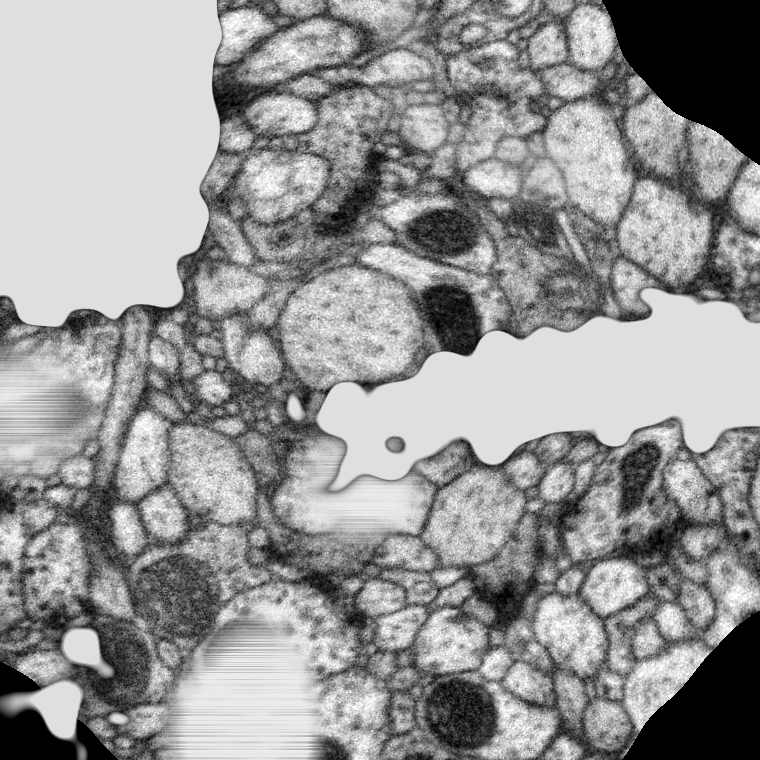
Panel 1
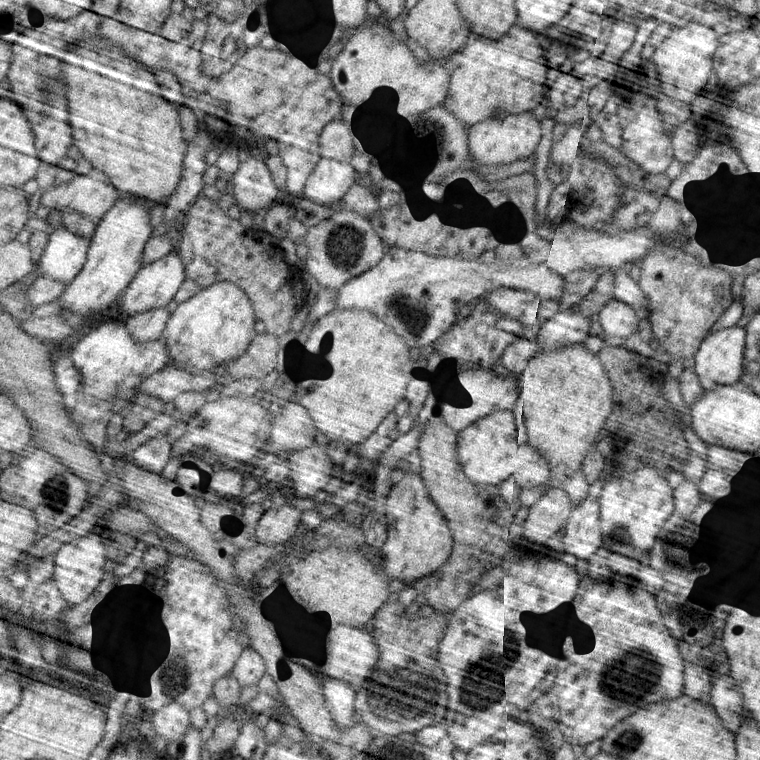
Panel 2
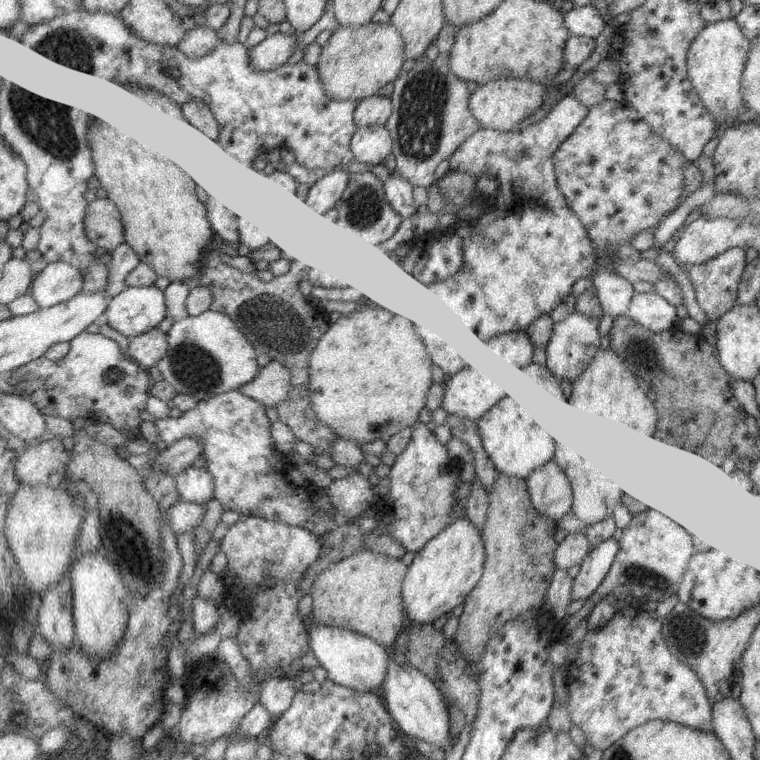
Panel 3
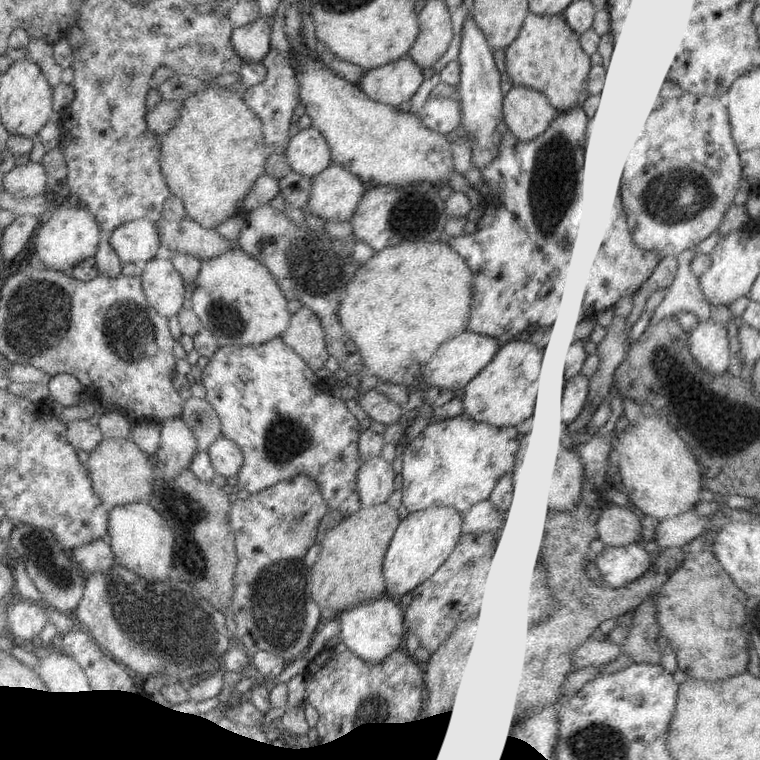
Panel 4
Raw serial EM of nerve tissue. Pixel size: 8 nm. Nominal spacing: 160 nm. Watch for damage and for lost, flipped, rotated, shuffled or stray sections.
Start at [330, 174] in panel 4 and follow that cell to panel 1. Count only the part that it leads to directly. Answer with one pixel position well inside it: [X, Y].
[496, 179]

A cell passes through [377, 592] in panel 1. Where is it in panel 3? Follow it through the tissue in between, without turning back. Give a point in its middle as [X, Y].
[573, 549]

